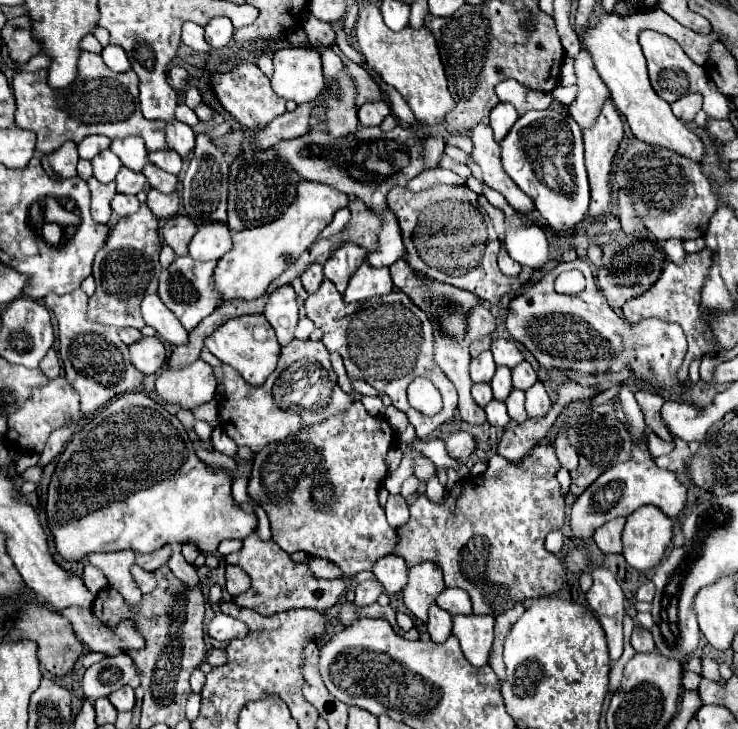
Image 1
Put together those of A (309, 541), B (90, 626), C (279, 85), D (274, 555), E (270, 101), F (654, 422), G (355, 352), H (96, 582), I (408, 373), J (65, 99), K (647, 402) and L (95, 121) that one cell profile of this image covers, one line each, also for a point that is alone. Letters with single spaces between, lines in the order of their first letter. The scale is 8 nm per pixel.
A
B
C
D
E
F K
G I
H
J L

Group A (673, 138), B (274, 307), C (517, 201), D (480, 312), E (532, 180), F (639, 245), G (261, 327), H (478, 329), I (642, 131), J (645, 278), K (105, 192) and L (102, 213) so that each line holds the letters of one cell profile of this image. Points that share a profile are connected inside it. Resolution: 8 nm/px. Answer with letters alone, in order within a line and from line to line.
A I
B
C
D H
E
F J
G
K L

